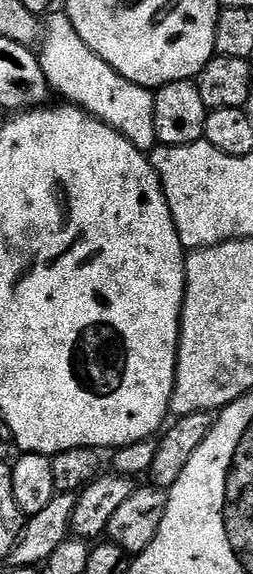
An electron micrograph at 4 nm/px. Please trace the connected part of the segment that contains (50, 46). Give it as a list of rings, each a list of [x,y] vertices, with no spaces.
[[[69,17],[62,19],[62,27],[45,28],[41,47],[42,51],[37,52],[38,60],[55,96],[63,95],[67,104],[86,111],[101,123],[116,129],[124,137],[128,137],[128,141],[132,141],[136,149],[149,153],[159,146],[156,137],[154,91],[120,77],[120,73],[116,73],[112,65],[108,65],[96,53],[92,53],[92,49],[84,45],[80,33],[76,33]]]

